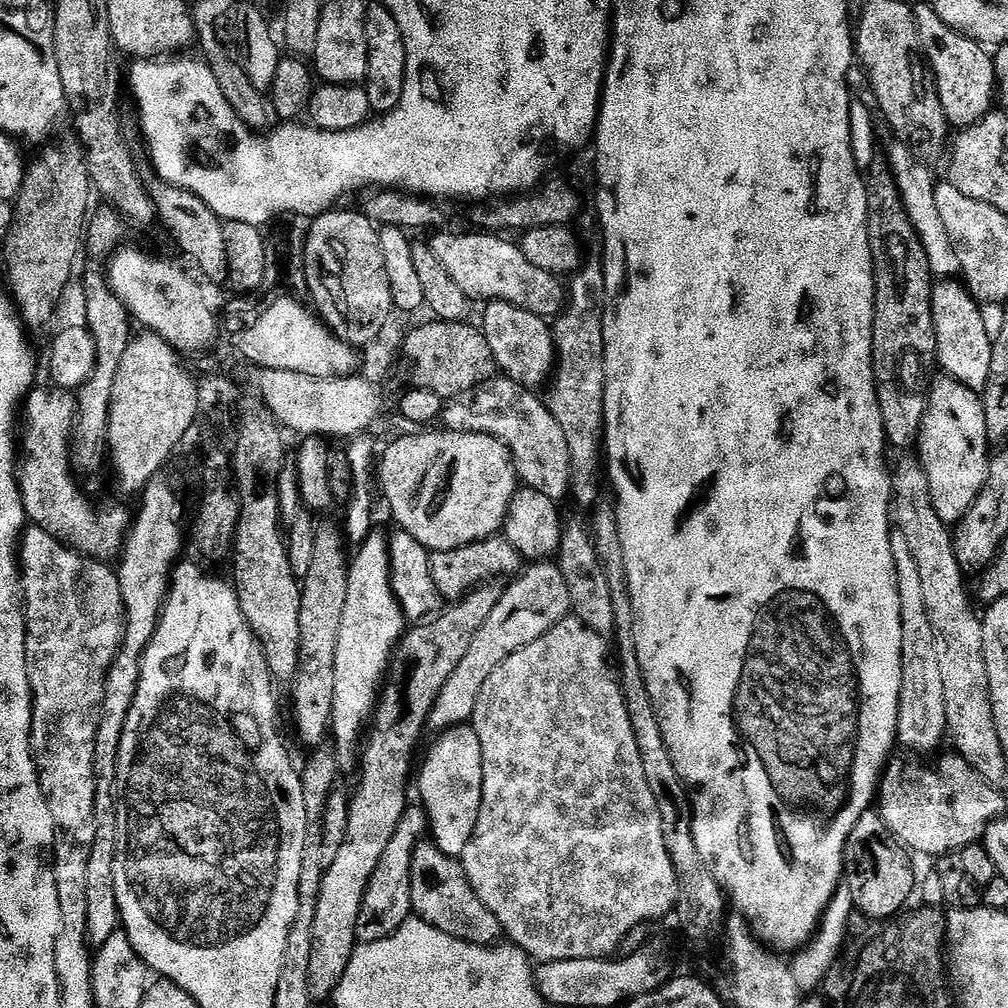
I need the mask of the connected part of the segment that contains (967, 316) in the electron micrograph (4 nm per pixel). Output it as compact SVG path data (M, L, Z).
M948 278L932 290L932 317L936 327L936 359L947 375L953 376L970 390L983 393L990 378L990 354L993 337L980 313L981 305L963 283Z

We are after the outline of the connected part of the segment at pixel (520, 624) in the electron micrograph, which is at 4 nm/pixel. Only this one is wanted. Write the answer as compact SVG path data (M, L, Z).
M532 562L527 566L529 568L525 567L513 584L509 583L505 587L498 606L490 610L486 622L482 622L482 626L474 634L466 656L458 662L458 668L442 686L429 712L429 729L443 730L455 728L457 724L469 723L478 702L478 694L482 694L486 678L490 678L496 667L506 662L510 654L522 650L522 646L534 642L534 638L546 634L546 630L553 628L558 621L566 619L572 612L570 590L566 590L566 578L562 578L559 563Z

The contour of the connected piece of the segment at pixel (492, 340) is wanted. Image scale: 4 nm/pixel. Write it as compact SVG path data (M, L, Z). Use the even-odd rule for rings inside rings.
M490 300L483 305L482 331L496 359L496 368L508 379L525 386L537 386L551 375L555 349L552 333L545 317L535 316L530 310L514 306L505 300Z

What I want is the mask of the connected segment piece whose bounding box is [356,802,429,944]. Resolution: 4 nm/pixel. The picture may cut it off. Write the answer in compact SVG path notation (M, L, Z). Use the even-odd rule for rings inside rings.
M419 802L409 803L394 830L393 837L386 845L386 850L378 858L376 869L364 890L362 910L358 910L356 923L357 941L369 944L386 938L397 932L413 915L412 859L414 850L425 839L428 831L428 815L424 812L424 805Z

